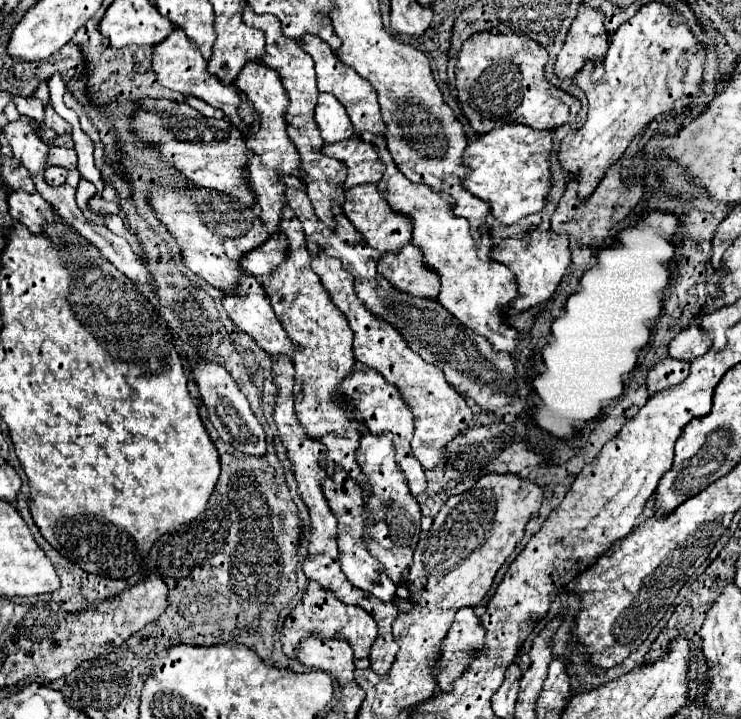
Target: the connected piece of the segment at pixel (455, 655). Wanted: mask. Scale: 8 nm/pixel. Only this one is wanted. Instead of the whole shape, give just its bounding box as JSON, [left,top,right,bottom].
[433,607,483,691]

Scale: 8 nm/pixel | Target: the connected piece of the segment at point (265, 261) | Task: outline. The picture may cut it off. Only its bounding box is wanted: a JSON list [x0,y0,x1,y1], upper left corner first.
[239,237,287,277]

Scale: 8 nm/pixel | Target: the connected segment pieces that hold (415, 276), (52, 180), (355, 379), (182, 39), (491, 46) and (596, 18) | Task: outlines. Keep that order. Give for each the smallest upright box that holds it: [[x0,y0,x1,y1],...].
[[377,243,439,299],[43,167,67,185],[341,369,426,496],[151,27,245,131],[457,33,581,135],[553,5,607,79]]

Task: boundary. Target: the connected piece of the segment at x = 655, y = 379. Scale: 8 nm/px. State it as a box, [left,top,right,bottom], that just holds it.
[647,357,689,393]

